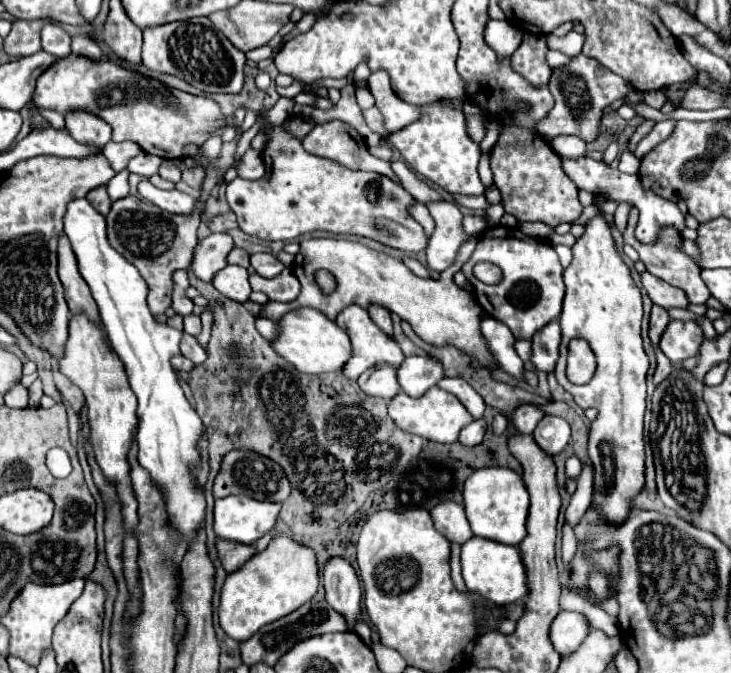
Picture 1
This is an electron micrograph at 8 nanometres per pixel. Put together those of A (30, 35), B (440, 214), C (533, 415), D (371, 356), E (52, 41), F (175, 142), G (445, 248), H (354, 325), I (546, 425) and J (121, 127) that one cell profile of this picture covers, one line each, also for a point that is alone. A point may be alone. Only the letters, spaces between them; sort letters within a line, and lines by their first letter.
A
B G
C
D H
E
F J
I

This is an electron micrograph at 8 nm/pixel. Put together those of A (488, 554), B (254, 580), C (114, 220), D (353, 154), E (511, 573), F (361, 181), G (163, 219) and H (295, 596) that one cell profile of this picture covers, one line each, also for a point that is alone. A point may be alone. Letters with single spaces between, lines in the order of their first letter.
A E
B H
C G
D
F

